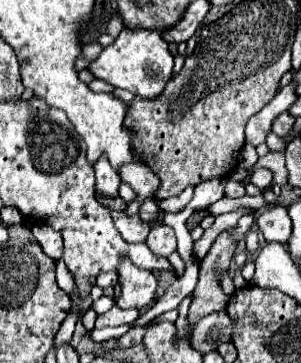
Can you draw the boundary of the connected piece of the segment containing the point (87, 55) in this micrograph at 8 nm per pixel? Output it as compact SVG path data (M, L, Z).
M84 44L80 56L76 58L76 70L78 70L78 72L84 70L100 52L102 52L102 46L98 46L98 44Z

